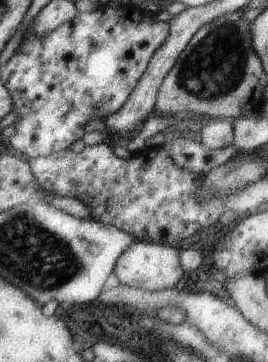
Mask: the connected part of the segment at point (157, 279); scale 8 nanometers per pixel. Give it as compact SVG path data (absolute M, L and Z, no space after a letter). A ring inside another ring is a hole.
M138 240L126 252L122 252L113 271L122 284L158 292L174 288L184 276L184 268L180 266L179 246Z

